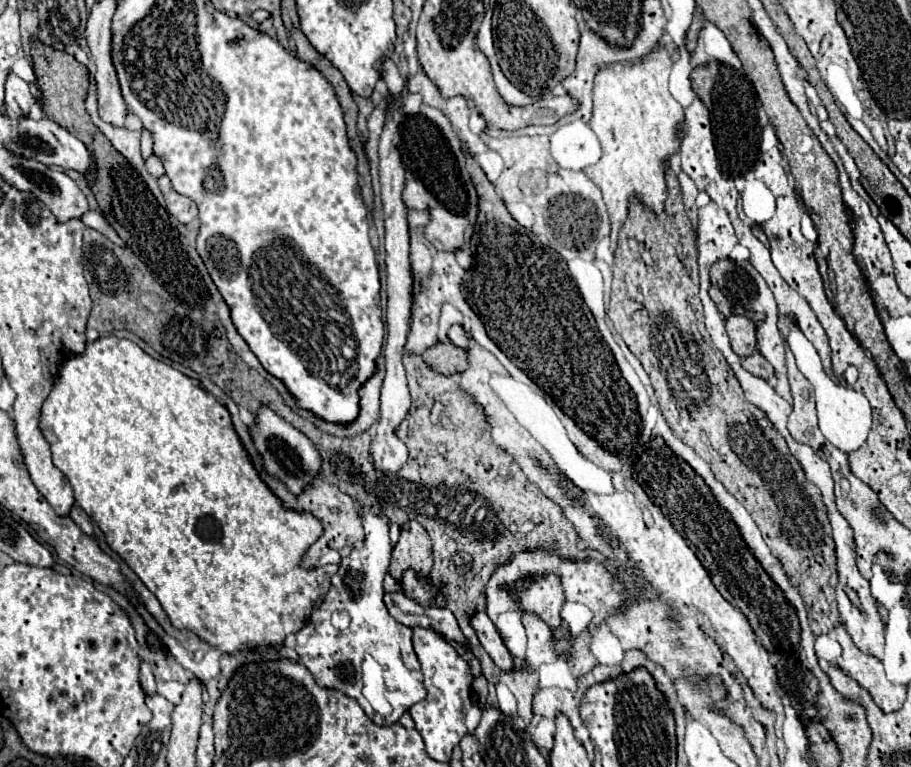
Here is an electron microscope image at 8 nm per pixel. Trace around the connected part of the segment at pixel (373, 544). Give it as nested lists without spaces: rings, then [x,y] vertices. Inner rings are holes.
[[[374,501],[364,511],[362,525],[366,533],[364,547],[352,549],[352,553],[346,559],[342,559],[338,573],[332,577],[332,587],[328,595],[320,603],[318,611],[314,611],[310,617],[312,627],[304,627],[296,633],[296,653],[300,655],[302,665],[308,667],[308,671],[314,675],[320,687],[338,689],[354,697],[376,725],[392,725],[398,723],[402,713],[406,713],[414,703],[426,697],[426,689],[422,685],[420,663],[412,649],[412,629],[396,623],[382,601],[382,579],[388,571],[392,545],[388,533],[390,523],[382,513],[380,501]],[[352,583],[358,583],[358,589],[352,589]],[[336,609],[344,609],[350,613],[348,629],[340,631],[330,623],[330,617]],[[364,655],[372,655],[386,671],[386,701],[390,705],[388,715],[380,715],[378,711],[374,711],[370,701],[362,695],[360,663],[364,661]]]

